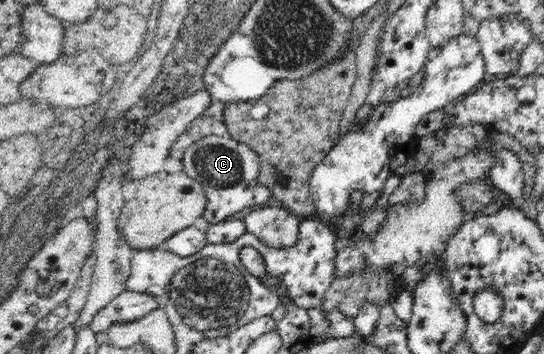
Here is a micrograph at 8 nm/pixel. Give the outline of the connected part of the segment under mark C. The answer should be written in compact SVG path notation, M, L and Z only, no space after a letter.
M204 136L190 144L182 156L183 171L199 181L208 198L203 218L214 225L224 221L248 206L267 205L274 198L271 191L259 181L261 172L258 154L230 136Z

